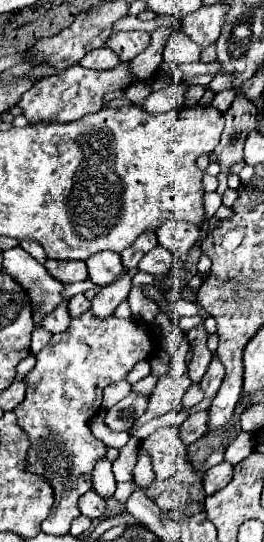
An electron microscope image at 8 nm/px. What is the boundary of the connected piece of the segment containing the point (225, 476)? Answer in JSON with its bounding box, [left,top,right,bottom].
[203,462,233,494]

